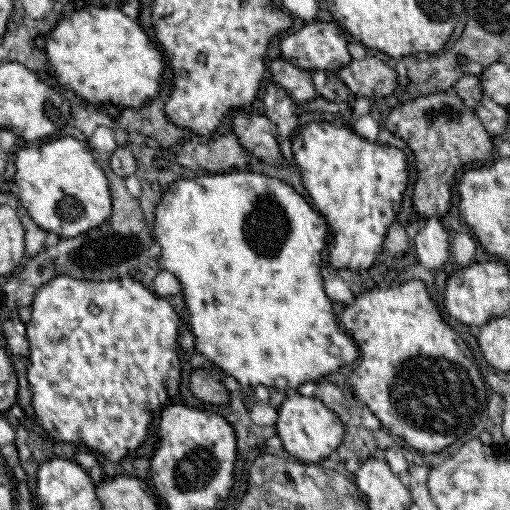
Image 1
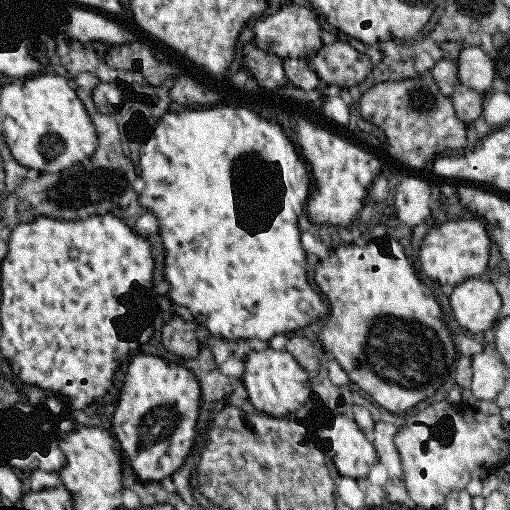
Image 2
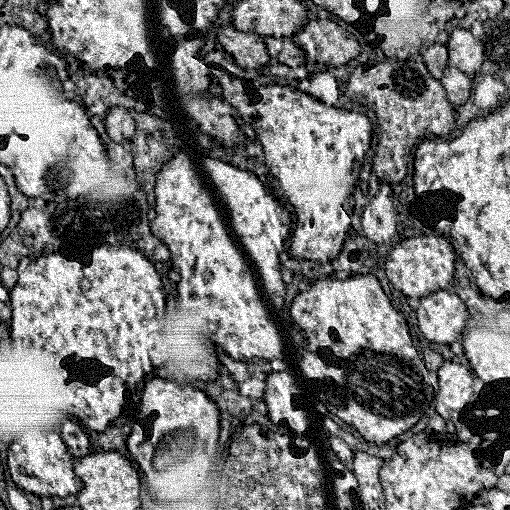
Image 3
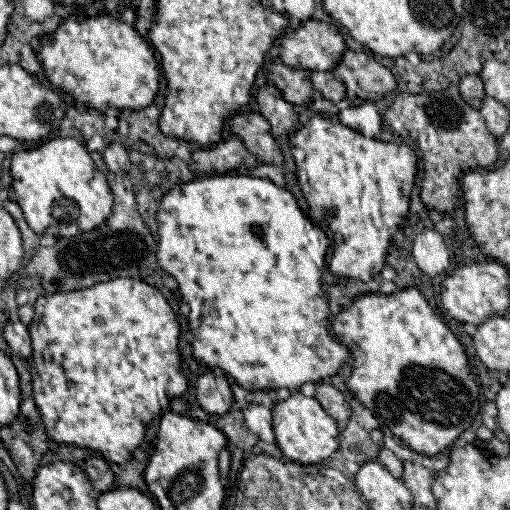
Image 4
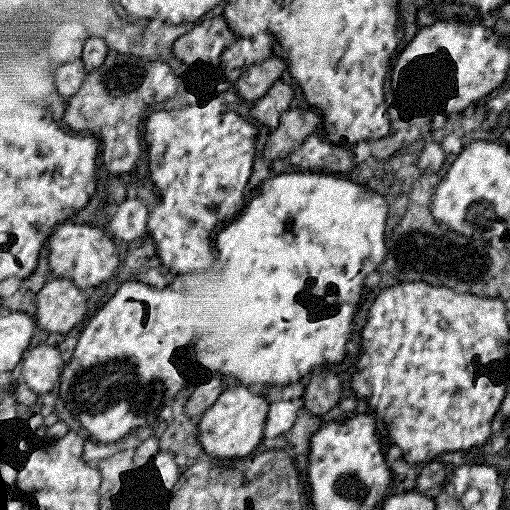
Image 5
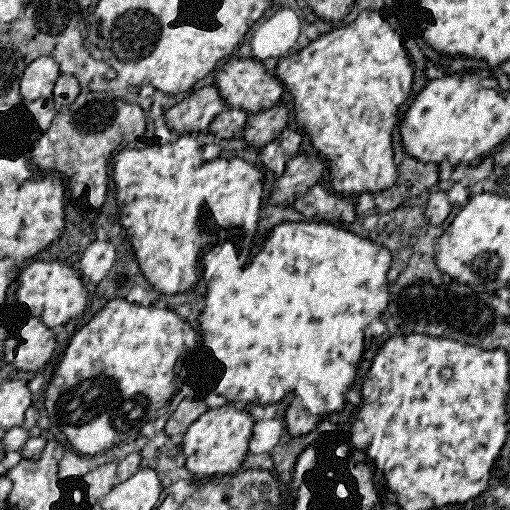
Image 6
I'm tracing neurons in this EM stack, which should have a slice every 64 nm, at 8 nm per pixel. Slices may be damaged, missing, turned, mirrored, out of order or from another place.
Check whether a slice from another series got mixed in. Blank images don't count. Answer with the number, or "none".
none

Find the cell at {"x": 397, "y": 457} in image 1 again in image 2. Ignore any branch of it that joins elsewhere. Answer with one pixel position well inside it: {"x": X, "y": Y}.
{"x": 366, "y": 423}

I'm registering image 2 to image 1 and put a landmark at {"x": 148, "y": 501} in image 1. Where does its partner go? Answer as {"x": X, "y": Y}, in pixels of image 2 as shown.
{"x": 111, "y": 450}

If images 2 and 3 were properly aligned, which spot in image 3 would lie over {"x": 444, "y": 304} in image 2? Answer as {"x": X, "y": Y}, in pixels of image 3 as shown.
{"x": 412, "y": 317}

